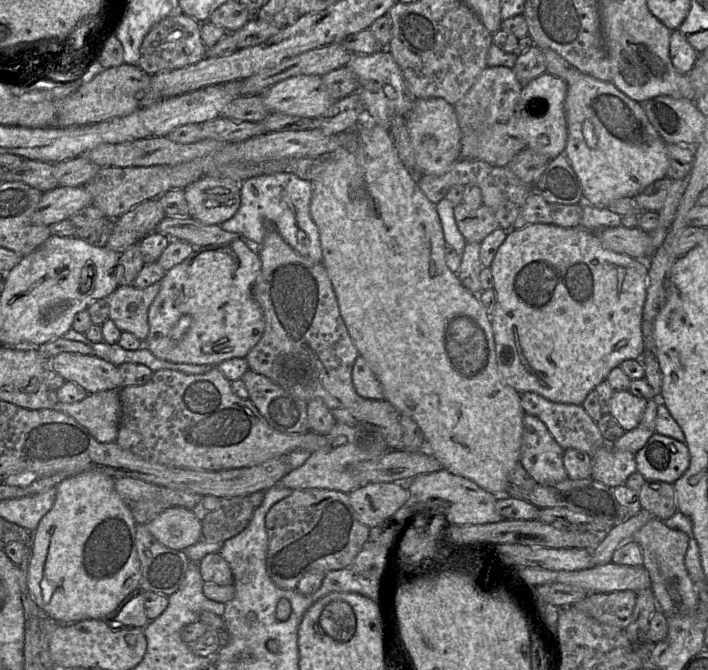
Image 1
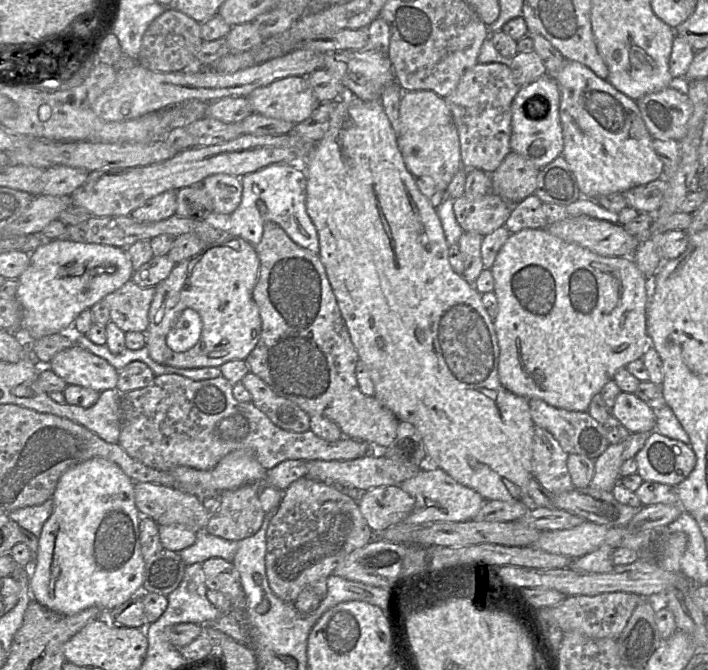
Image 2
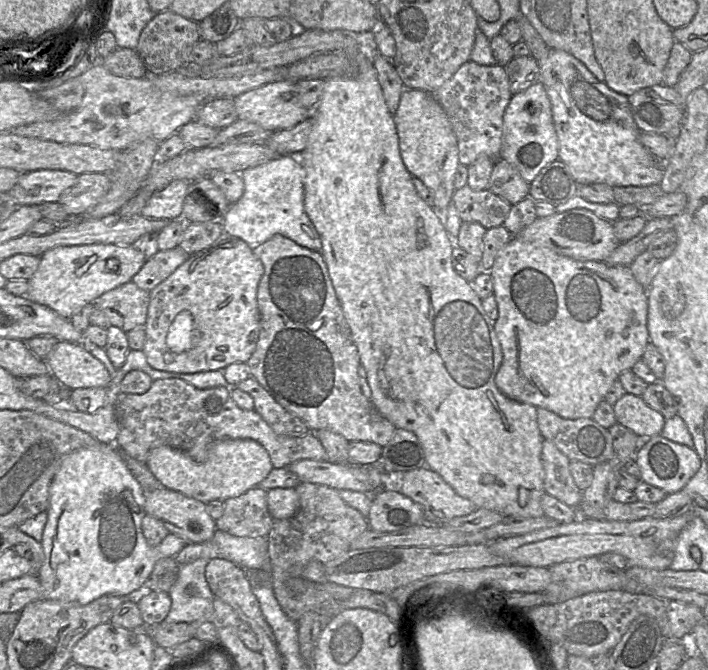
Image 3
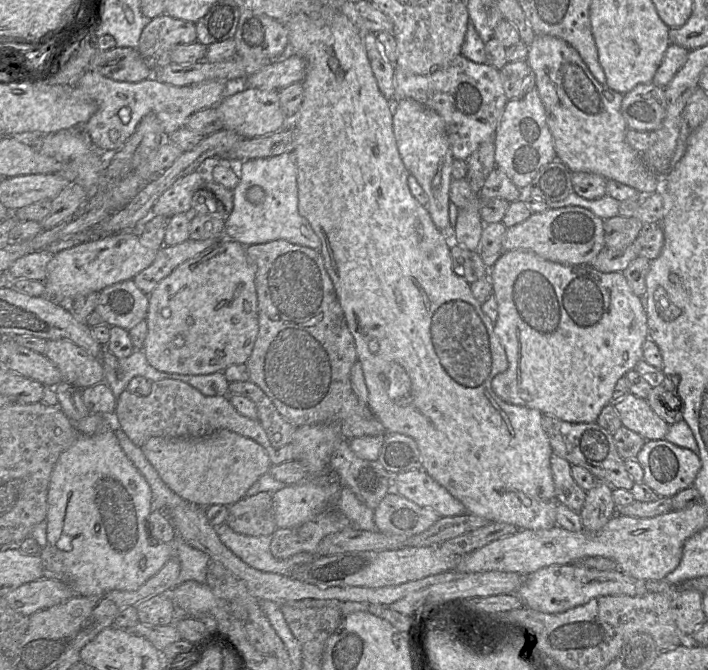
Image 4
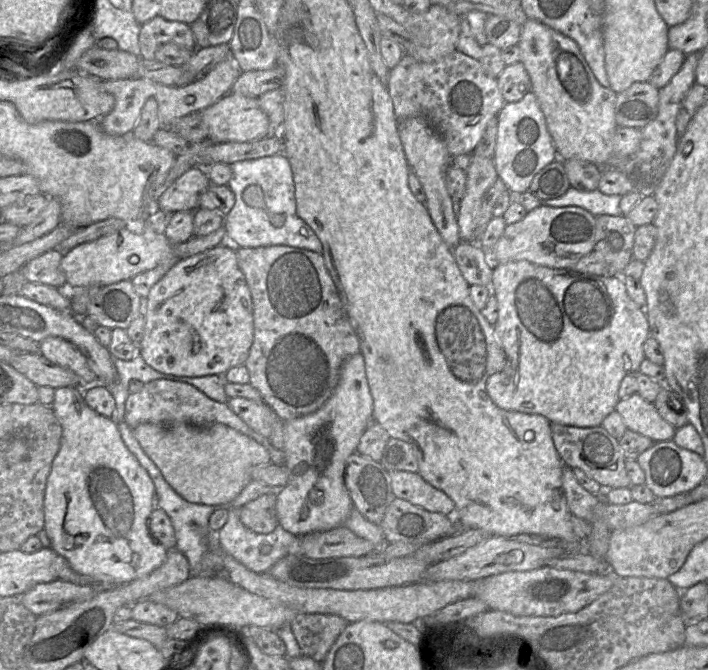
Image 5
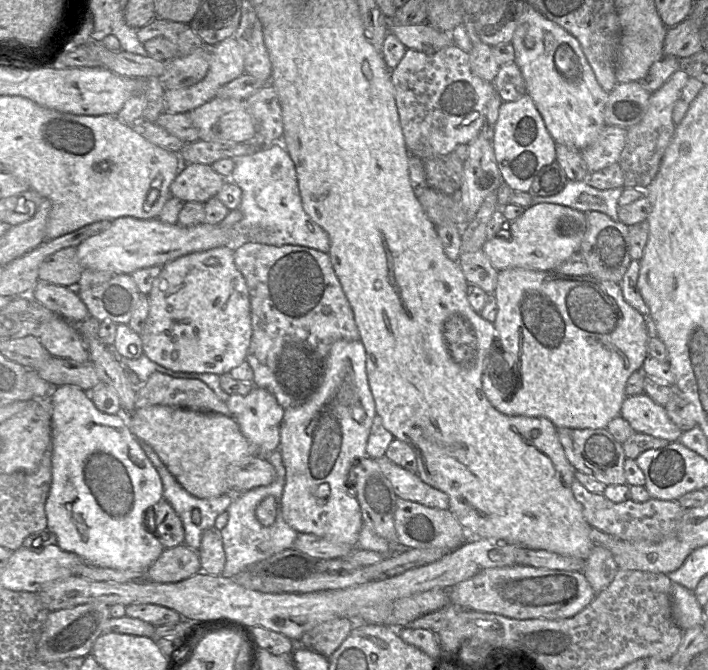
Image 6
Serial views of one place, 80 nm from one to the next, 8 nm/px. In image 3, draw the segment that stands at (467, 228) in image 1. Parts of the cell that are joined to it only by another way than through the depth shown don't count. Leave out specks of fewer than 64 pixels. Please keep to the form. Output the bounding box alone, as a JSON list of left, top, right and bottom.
[452,185,512,230]

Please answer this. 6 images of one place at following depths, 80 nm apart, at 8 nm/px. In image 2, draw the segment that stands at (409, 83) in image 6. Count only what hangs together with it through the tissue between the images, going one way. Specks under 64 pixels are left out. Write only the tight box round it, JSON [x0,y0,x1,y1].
[444,63,520,174]

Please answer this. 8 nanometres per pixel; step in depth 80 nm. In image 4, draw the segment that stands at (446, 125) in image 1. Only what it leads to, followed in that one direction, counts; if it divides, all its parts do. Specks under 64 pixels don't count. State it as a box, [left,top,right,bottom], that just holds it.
[393,99,454,235]

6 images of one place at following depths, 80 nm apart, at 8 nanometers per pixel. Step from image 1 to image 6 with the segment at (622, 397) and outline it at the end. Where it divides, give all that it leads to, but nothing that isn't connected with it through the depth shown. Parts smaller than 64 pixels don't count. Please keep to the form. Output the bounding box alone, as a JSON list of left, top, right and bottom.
[621,393,682,442]

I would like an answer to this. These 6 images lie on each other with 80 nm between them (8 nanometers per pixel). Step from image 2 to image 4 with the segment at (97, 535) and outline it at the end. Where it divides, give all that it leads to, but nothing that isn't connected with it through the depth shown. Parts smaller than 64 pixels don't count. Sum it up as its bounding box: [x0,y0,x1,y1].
[47,430,173,596]

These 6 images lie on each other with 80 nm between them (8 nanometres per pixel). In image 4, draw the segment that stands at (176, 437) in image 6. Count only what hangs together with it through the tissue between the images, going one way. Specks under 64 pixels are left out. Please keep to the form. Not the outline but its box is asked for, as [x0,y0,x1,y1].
[141,429,272,508]

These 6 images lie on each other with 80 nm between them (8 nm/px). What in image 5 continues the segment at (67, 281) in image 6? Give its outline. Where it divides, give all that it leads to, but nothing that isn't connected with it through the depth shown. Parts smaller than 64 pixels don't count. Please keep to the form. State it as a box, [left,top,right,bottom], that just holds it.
[20,249,67,290]

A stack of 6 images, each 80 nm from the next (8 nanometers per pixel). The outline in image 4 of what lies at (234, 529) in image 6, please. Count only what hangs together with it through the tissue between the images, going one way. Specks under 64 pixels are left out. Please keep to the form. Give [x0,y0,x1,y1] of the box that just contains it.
[216,523,316,576]

